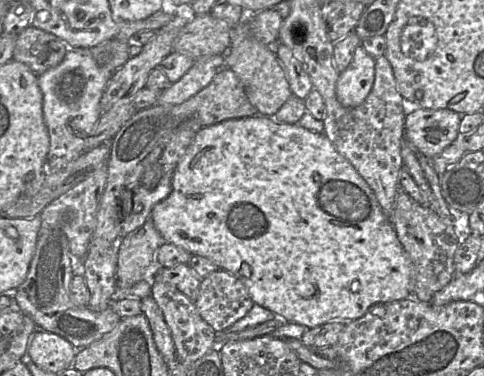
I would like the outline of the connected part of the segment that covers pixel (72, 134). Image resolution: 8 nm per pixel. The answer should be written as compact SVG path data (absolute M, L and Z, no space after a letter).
M70 48L59 65L38 76L50 139L47 172L57 172L86 153L86 141L102 115L100 102L112 74L96 63L89 48Z

